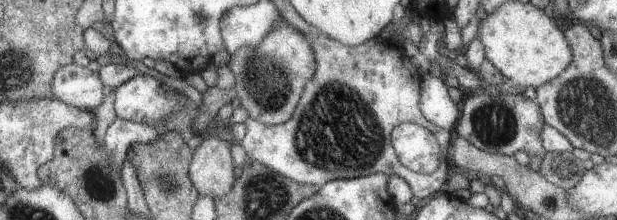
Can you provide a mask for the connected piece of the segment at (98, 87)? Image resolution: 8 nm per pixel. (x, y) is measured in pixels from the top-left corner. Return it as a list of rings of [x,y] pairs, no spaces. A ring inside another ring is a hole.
[[[73,63],[57,71],[53,80],[52,99],[94,112],[104,102],[107,92],[105,82],[100,80],[96,72]]]

